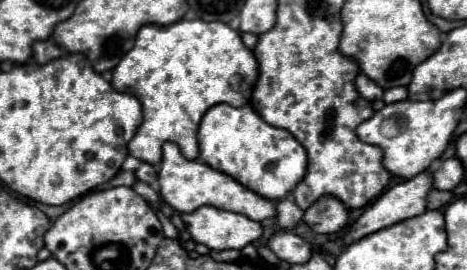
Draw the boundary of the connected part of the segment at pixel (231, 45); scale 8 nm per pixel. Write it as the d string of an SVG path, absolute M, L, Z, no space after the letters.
M181 19L169 27L143 25L133 49L113 69L111 79L115 91L129 93L143 105L143 123L129 141L129 155L157 165L161 145L173 141L185 159L197 159L197 127L205 111L217 103L243 107L249 101L249 91L235 91L231 87L233 75L241 75L253 87L257 81L257 59L243 45L239 31L233 31L229 25L205 23L201 19Z

